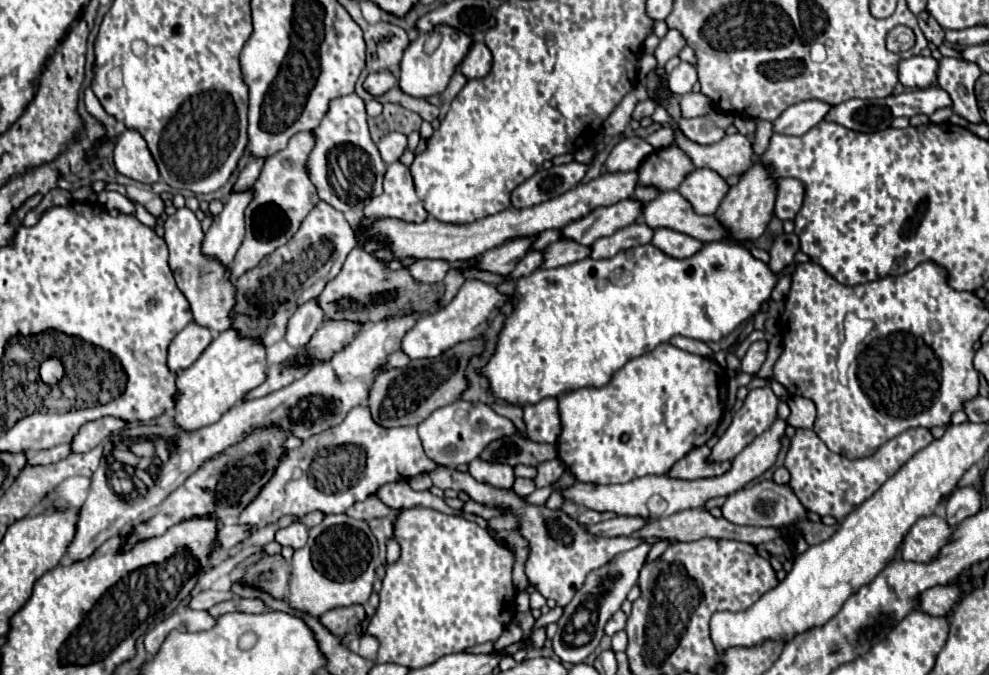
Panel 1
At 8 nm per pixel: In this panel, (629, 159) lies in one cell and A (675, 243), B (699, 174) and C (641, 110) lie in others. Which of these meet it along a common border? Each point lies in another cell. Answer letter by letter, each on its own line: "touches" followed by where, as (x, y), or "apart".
A: apart
B: apart
C: apart

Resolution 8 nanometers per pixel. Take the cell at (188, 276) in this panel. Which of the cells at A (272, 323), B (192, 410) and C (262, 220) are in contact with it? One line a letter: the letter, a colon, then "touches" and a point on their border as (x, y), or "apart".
A: touches (233, 304)
B: touches (223, 330)
C: touches (231, 272)

